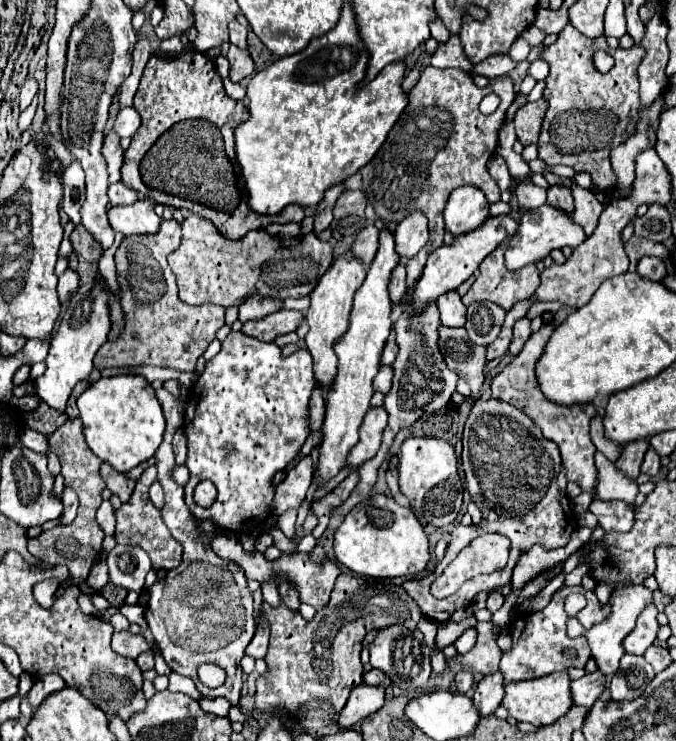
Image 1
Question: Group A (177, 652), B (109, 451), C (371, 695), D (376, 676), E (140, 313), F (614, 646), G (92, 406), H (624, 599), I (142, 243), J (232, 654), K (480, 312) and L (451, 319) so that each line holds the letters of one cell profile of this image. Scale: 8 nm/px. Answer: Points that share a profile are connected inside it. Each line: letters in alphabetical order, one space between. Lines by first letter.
A J
B G
C
D
E I
F H
K
L

